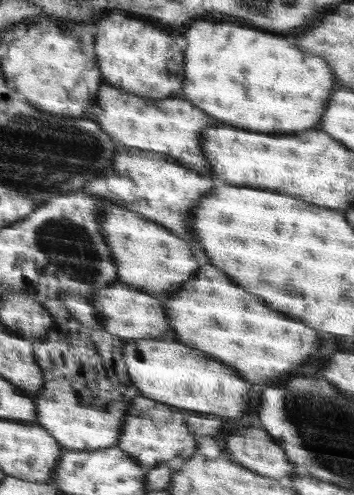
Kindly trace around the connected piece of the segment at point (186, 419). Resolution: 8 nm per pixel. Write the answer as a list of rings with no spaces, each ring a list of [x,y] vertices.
[[[140,396],[133,401],[124,423],[124,433],[115,446],[132,454],[145,469],[149,470],[160,463],[179,457],[186,449],[191,451],[198,449],[202,437],[216,435],[220,427],[222,419],[216,415],[190,413],[187,409],[168,406],[152,398]]]

